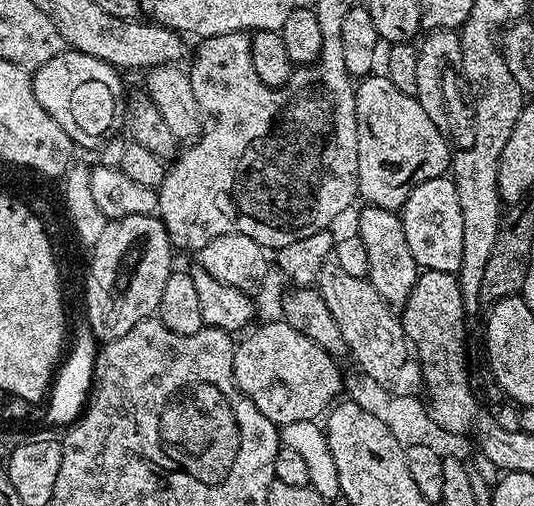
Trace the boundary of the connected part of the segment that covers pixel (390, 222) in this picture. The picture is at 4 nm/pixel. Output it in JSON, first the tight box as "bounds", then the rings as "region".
{"bounds":[356,205,420,310],"region":[[[366,205],[358,213],[356,235],[368,250],[368,279],[372,287],[376,287],[380,299],[384,299],[390,309],[402,310],[408,303],[408,295],[412,295],[412,287],[416,287],[420,270],[416,259],[412,259],[412,251],[408,251],[401,216],[393,209]]]}

